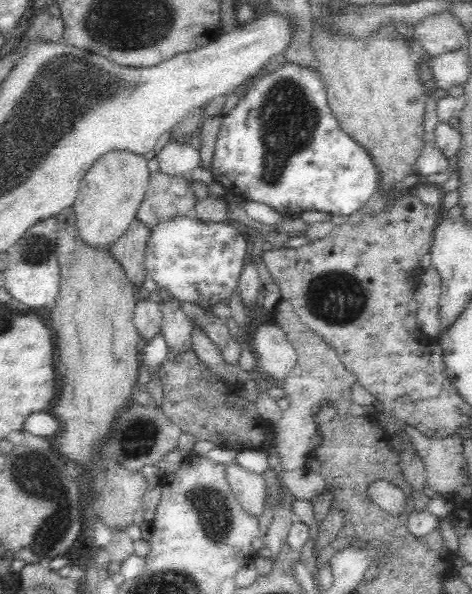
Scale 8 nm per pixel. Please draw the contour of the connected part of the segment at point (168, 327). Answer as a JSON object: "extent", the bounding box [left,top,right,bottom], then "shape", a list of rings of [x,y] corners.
{"extent":[160,300,193,355],"shape":[[[178,300],[160,303],[162,309],[162,337],[169,348],[170,355],[180,352],[191,342],[193,324],[186,318],[184,311],[177,305]]]}

